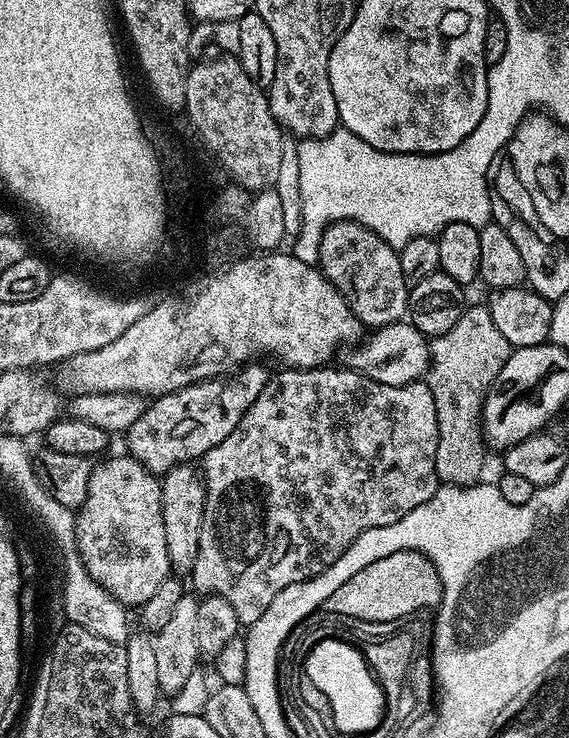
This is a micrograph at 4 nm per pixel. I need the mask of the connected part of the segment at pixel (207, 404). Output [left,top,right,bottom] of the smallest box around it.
[126,362,270,474]

